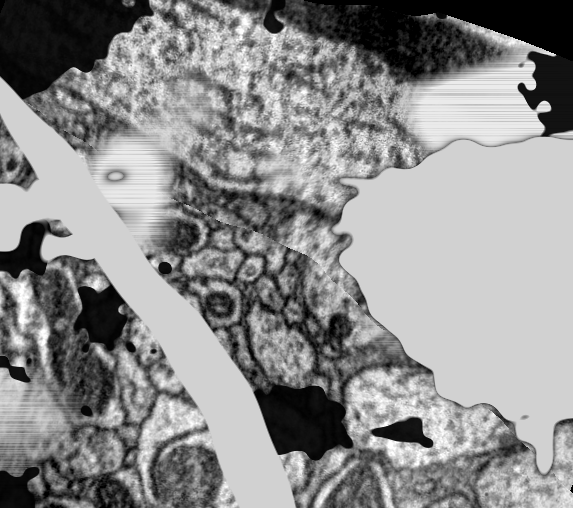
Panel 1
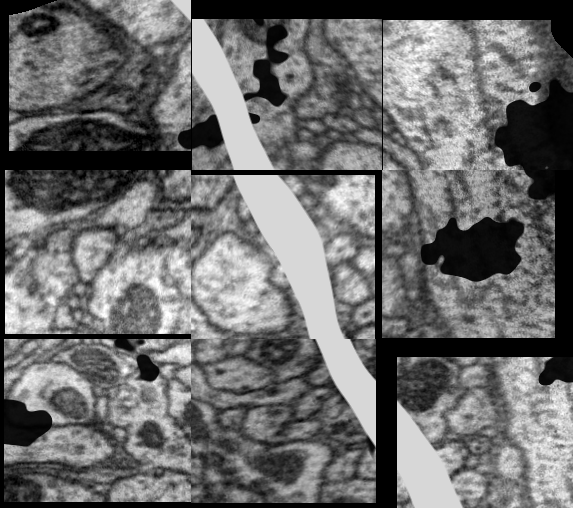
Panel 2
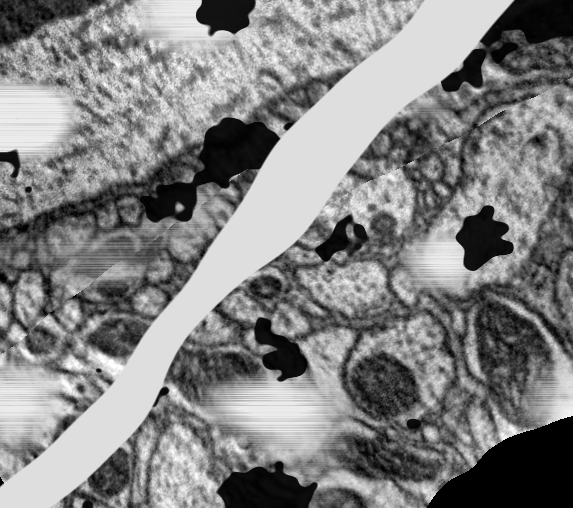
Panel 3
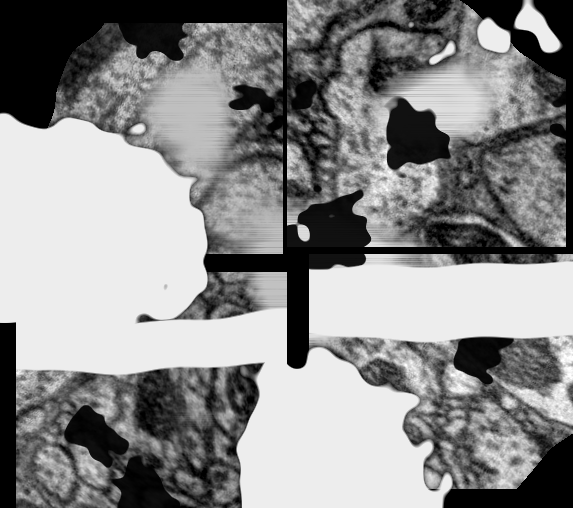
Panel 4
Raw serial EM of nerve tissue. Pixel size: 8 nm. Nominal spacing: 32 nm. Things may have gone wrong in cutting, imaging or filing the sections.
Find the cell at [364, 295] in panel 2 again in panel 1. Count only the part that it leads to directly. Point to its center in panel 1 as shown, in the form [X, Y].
[268, 293]

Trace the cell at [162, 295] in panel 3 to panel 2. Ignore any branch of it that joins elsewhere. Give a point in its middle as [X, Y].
[304, 429]

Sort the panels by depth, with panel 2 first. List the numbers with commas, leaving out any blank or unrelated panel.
2, 4, 1, 3

